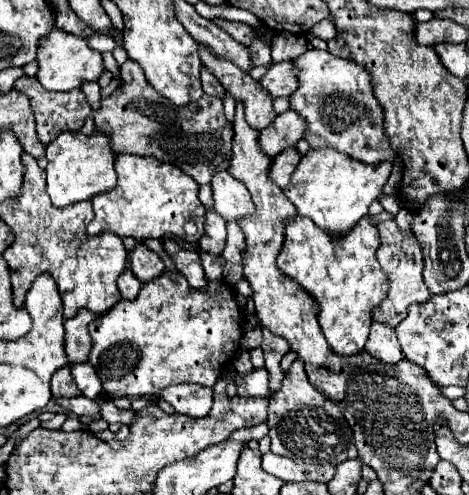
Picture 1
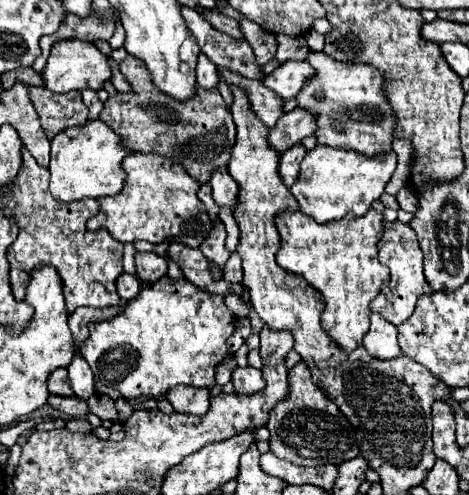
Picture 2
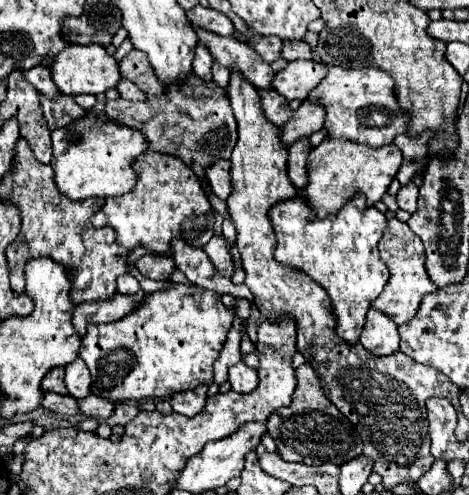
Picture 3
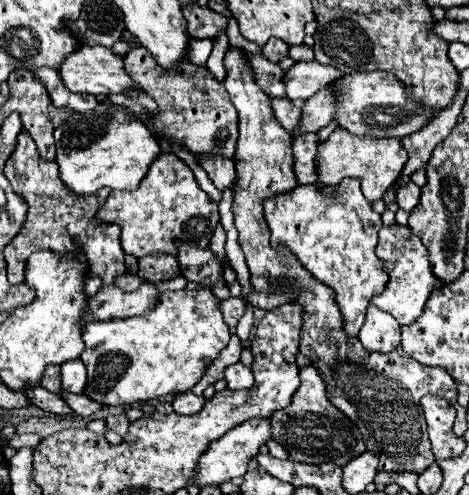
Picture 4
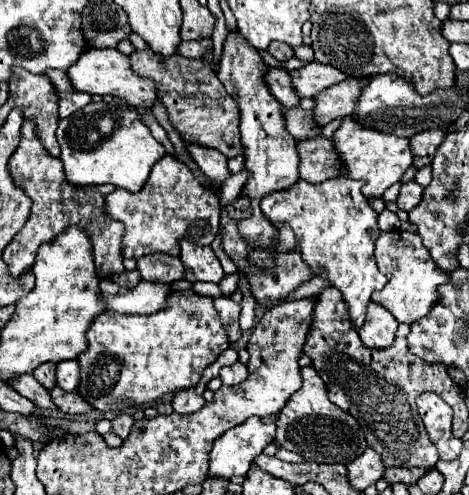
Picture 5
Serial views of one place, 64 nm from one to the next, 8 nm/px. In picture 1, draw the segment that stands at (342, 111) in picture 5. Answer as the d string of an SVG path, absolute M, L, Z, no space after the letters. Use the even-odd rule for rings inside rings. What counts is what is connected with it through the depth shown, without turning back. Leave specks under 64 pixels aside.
M294 110L282 112L276 120L260 132L260 146L268 156L278 156L284 148L296 146L306 134L306 120Z

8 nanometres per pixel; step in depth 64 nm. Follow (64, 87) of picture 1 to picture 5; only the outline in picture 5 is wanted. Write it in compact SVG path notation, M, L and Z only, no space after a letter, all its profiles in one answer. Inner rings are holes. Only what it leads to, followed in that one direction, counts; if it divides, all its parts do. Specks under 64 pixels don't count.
M90 48L90 52L84 52L80 56L80 60L68 68L68 76L70 76L70 82L76 90L88 92L92 96L94 94L98 94L98 96L110 94L110 96L116 96L116 98L120 98L120 100L136 106L136 108L152 110L152 106L160 100L156 84L148 78L136 76L132 72L128 56L124 56L116 48Z

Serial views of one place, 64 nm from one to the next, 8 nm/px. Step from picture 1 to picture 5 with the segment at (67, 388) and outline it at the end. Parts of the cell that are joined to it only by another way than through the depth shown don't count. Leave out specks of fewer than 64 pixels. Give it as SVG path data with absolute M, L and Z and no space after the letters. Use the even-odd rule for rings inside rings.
M42 364L40 368L36 368L34 372L34 378L46 388L54 388L56 386L56 376L54 376L54 370L56 370L56 364Z

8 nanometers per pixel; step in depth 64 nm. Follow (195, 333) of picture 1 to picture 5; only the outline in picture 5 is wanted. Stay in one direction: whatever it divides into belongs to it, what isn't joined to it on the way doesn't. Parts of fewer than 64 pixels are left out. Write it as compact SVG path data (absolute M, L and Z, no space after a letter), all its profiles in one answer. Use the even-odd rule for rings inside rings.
M184 290L170 296L168 304L170 308L154 314L144 314L144 316L136 316L136 314L124 316L124 314L106 310L94 318L86 334L88 350L76 358L80 364L78 394L92 408L100 412L108 412L108 410L124 412L128 408L154 402L164 394L192 388L198 384L204 368L214 364L218 356L228 348L226 330L218 318L218 312L214 310L210 296L200 296L200 294L194 294L192 290Z

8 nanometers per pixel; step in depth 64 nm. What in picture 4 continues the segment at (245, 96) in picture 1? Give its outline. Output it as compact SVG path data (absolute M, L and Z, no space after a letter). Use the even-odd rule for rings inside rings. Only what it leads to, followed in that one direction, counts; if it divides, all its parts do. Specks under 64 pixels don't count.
M272 98L272 108L274 108L274 116L278 118L278 122L290 134L294 134L300 122L300 108L296 108L290 100L282 100L282 98Z

